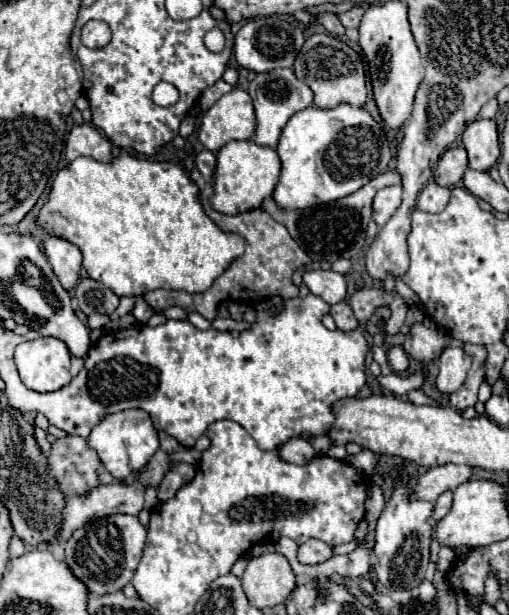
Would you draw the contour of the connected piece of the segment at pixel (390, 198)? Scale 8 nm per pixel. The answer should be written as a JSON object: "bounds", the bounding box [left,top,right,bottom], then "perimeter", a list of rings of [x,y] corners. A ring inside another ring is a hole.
{"bounds":[373,185,401,227],"perimeter":[[[393,185],[393,187],[385,187],[381,189],[375,199],[373,199],[373,221],[381,227],[383,223],[387,223],[387,219],[397,211],[399,203],[401,203],[401,185]]]}

